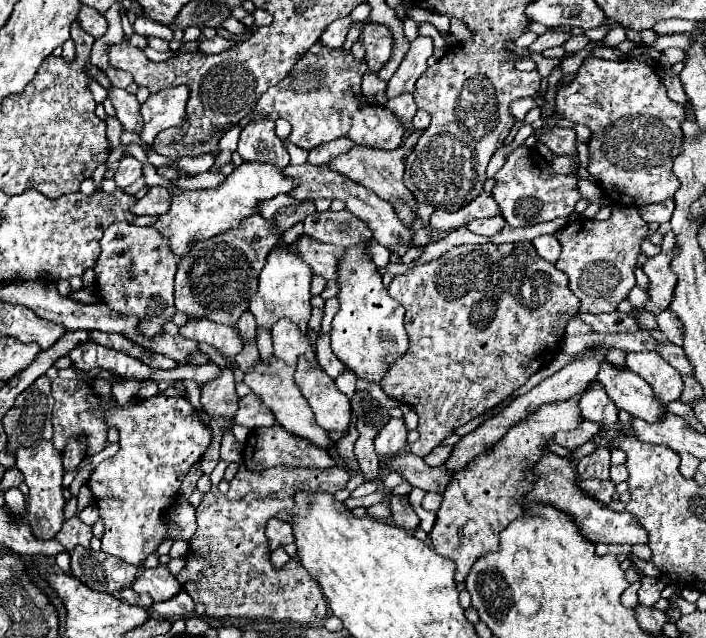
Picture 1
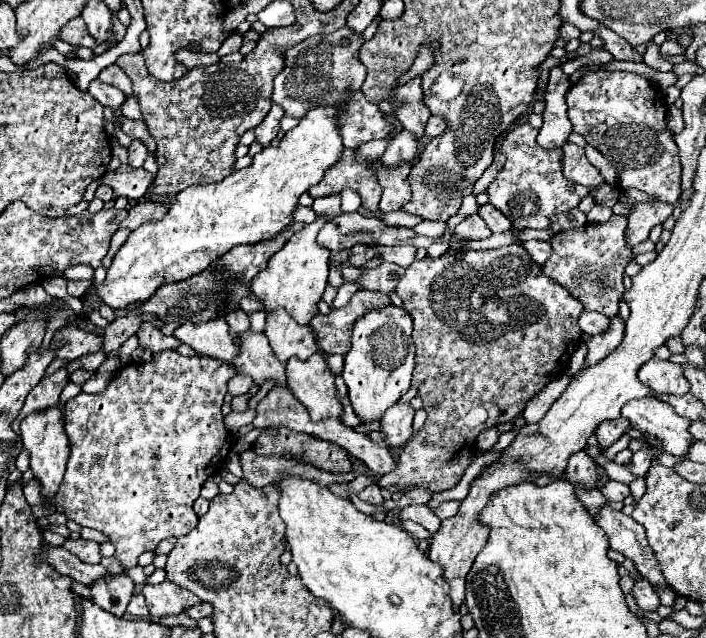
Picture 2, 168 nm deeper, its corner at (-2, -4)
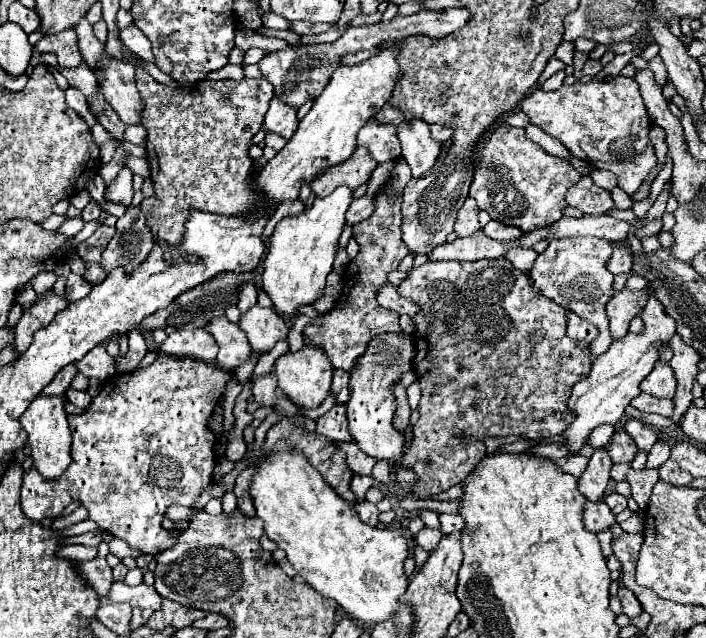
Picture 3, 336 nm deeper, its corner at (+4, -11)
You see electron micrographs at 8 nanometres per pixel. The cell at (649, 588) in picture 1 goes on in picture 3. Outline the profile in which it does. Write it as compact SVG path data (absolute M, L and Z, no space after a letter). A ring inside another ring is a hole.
M625 586L619 588L619 598L621 598L621 604L623 604L623 614L627 614L629 618L635 618L643 612L639 600L635 598L635 594L631 594Z

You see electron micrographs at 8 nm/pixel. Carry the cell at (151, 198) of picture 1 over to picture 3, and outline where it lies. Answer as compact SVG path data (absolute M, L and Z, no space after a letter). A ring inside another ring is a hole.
M133 206L127 208L125 216L117 220L115 228L117 232L103 252L101 266L105 268L105 272L117 266L123 266L127 270L137 268L137 264L147 258L147 252L155 244L153 234L147 228L145 218L141 216L141 210Z

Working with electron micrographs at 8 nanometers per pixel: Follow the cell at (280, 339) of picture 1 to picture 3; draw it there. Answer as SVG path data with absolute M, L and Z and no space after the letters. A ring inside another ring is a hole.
M253 306L241 316L239 328L247 334L253 350L267 354L279 340L287 340L289 328L273 308Z

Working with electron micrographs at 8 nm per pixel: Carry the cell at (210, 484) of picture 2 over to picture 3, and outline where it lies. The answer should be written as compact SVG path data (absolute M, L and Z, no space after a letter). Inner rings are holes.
M178 504L171 505L166 512L167 518L173 521L179 521L197 516L200 511L194 510L191 507L184 507Z

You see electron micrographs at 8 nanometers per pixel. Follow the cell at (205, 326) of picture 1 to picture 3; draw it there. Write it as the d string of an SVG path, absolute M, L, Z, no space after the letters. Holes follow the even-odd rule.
M181 330L167 336L167 340L159 346L159 350L167 356L177 358L199 358L207 364L215 362L217 344L215 338L207 330Z

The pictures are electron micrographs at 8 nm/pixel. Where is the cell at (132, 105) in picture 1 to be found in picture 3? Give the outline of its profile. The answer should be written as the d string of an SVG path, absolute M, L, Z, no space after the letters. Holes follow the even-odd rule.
M81 64L81 66L77 66L77 68L69 68L69 70L65 68L65 70L61 70L61 74L67 78L69 86L81 90L87 98L95 96L95 92L99 90L97 78L95 78L93 70L91 70L87 64Z

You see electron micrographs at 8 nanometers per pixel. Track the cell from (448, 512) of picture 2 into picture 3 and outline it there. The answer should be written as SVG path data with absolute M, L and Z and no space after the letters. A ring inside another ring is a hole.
M439 514L439 522L441 522L441 532L443 534L451 534L455 530L461 530L465 526L463 516L453 516L453 514Z

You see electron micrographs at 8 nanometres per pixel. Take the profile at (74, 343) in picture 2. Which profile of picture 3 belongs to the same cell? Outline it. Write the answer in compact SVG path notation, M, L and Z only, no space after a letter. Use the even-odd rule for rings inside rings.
M105 344L95 346L91 352L87 352L81 360L75 362L81 374L87 378L109 378L115 374L115 360L105 352Z

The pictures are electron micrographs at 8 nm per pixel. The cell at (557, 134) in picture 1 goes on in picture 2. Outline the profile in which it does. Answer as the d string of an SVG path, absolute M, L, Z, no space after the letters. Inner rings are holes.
M573 143L563 145L563 175L587 189L595 189L605 183L603 175L587 161L585 151Z

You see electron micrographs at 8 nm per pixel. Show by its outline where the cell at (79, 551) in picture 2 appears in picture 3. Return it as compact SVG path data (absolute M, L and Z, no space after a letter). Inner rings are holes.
M93 558L87 562L75 562L75 572L79 578L87 582L89 588L93 588L99 596L105 596L113 584L111 568L107 566L105 558Z

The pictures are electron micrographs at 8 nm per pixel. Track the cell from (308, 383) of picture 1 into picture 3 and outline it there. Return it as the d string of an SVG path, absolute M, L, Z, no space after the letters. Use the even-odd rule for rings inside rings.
M305 344L299 352L295 354L283 354L275 362L275 374L279 388L291 398L291 402L303 410L313 410L319 408L321 402L329 396L331 392L331 378L333 378L333 366L327 360L325 352L313 344Z

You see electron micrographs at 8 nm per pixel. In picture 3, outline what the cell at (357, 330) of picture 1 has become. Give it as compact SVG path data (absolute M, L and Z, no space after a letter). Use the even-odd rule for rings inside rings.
M383 332L377 334L365 348L365 352L357 358L355 368L351 370L349 382L349 400L347 400L347 420L349 420L349 434L353 436L355 444L375 456L377 460L387 458L395 470L395 480L401 484L405 492L411 492L415 476L411 470L401 466L401 456L405 450L403 434L393 428L393 414L395 414L395 394L393 388L399 384L401 376L411 370L411 360L415 354L413 338L405 332Z

